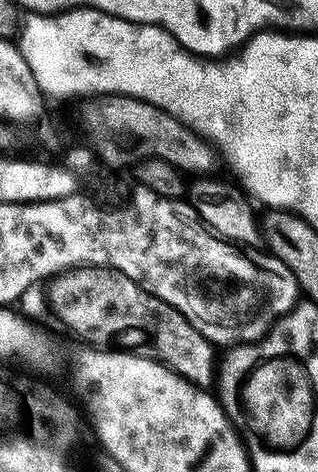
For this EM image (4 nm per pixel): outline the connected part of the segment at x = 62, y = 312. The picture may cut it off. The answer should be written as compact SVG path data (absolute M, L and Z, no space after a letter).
M77 265L53 275L47 287L53 313L74 334L81 335L85 344L101 349L147 349L159 363L165 363L196 386L213 386L218 371L213 344L178 309L146 293L126 273L118 273L112 267Z

